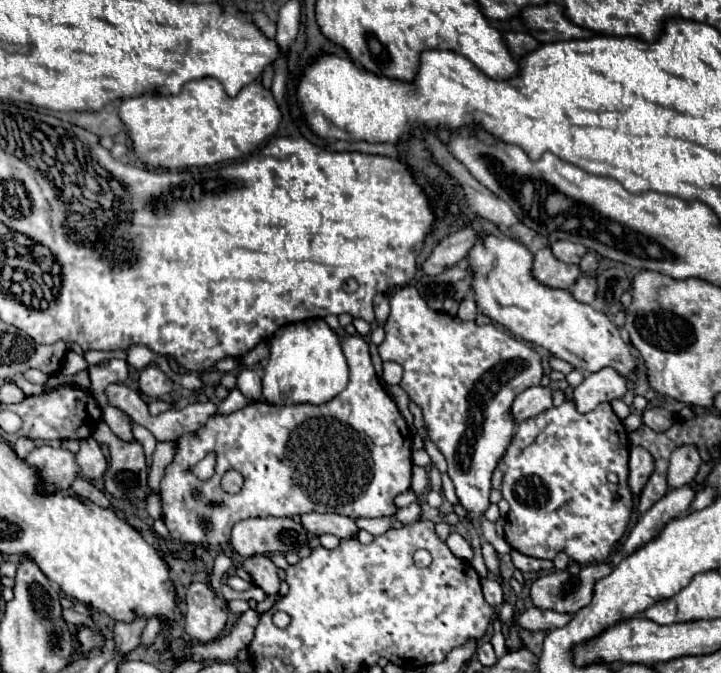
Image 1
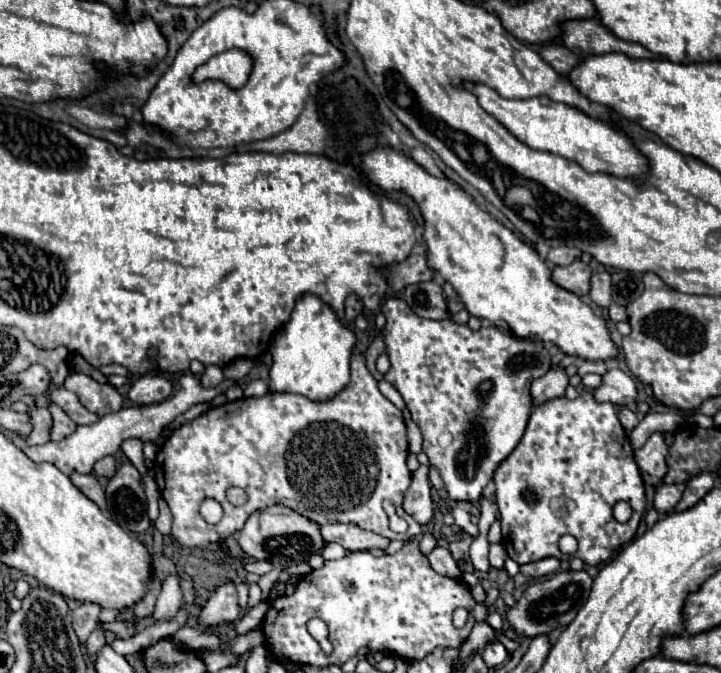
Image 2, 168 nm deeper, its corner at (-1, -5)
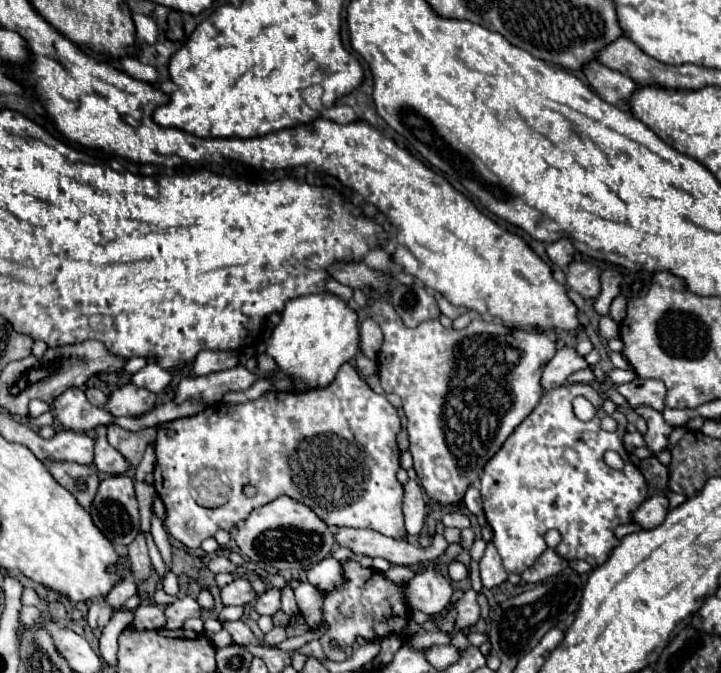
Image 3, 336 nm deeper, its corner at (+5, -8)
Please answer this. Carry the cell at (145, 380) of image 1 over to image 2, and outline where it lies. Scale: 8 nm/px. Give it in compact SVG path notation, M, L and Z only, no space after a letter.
M144 375L128 391L128 397L136 405L160 403L172 395L172 383L164 375Z

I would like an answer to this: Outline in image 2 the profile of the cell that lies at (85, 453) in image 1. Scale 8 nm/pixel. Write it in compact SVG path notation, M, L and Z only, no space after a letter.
M104 457L100 459L98 463L94 463L94 475L96 477L104 477L104 479L110 479L116 471L116 463L114 463L114 457Z

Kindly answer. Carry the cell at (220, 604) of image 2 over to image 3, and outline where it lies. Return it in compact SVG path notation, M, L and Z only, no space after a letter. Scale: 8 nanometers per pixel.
M244 576L236 578L232 584L228 584L228 586L222 588L222 602L224 604L244 606L244 604L250 604L254 600L256 600L256 592L254 592L250 580L244 578Z

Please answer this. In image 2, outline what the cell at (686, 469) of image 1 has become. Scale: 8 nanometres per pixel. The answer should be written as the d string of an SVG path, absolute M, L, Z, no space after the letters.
M684 483L682 485L662 485L654 497L654 507L658 509L658 513L670 513L674 505L680 501L682 491L684 491Z

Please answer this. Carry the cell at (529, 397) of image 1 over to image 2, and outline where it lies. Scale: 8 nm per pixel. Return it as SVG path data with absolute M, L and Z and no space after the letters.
M554 367L550 369L544 377L536 379L530 387L530 397L532 397L532 405L544 405L546 401L564 397L564 391L568 387L568 379L564 369Z

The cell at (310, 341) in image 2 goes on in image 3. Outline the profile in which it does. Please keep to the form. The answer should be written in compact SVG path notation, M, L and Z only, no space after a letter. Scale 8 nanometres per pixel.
M320 292L292 298L286 304L280 324L266 342L266 354L270 354L278 368L290 376L292 384L306 382L312 390L328 386L334 380L338 368L356 356L358 346L358 314L340 296L332 292Z

